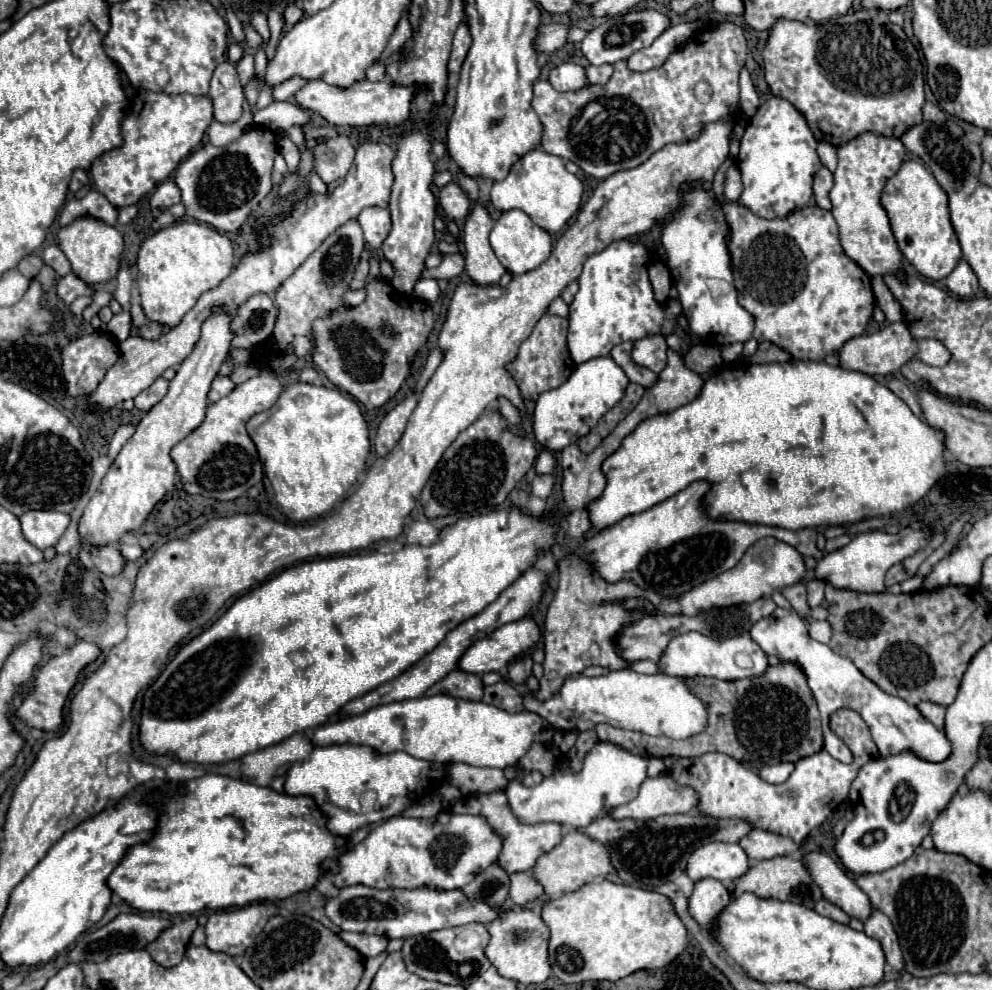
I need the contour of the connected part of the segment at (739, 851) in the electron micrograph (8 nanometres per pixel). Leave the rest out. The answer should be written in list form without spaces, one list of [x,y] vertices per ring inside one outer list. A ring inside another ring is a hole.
[[[712,842],[692,852],[688,860],[688,876],[696,882],[700,878],[716,878],[730,884],[750,870],[750,858],[740,844]]]

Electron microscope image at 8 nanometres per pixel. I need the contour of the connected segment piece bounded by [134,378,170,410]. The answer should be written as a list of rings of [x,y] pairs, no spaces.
[[[158,378],[148,390],[140,392],[140,394],[134,398],[136,408],[138,408],[138,410],[150,410],[154,404],[158,404],[158,402],[166,396],[168,384],[170,384],[170,382],[168,382],[166,378]]]

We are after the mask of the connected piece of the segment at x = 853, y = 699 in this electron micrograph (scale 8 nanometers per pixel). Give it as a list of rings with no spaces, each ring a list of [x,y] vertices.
[[[776,608],[776,612],[772,612],[772,616],[760,620],[760,624],[752,626],[750,636],[768,656],[778,656],[778,660],[782,660],[782,662],[792,662],[794,666],[798,666],[804,672],[804,676],[808,678],[808,686],[818,702],[818,710],[820,710],[820,718],[822,718],[822,732],[824,732],[824,750],[832,758],[836,758],[844,764],[852,762],[852,752],[848,750],[848,746],[844,746],[844,742],[840,742],[838,736],[832,734],[828,728],[828,716],[838,708],[850,708],[850,710],[856,710],[858,714],[862,714],[864,722],[868,724],[868,728],[872,732],[872,738],[878,746],[878,754],[882,758],[902,752],[902,750],[910,750],[916,756],[920,756],[924,760],[932,760],[932,762],[940,762],[940,760],[948,758],[950,744],[948,744],[946,736],[932,722],[928,722],[918,712],[916,706],[910,706],[908,702],[900,700],[898,696],[886,694],[876,684],[872,684],[872,680],[868,680],[852,664],[852,660],[832,652],[826,644],[812,640],[808,636],[806,622],[796,614],[796,610]]]

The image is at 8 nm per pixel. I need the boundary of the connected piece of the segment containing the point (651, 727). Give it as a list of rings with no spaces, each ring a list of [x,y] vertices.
[[[618,670],[608,672],[598,678],[586,678],[582,674],[574,674],[564,680],[560,692],[540,702],[534,696],[524,698],[526,710],[548,720],[556,730],[590,730],[590,724],[596,726],[600,722],[612,724],[616,728],[636,730],[650,736],[668,736],[674,740],[692,738],[708,726],[708,710],[706,704],[686,686],[686,680],[680,676],[668,676],[664,672],[658,674],[638,674],[634,670]]]

